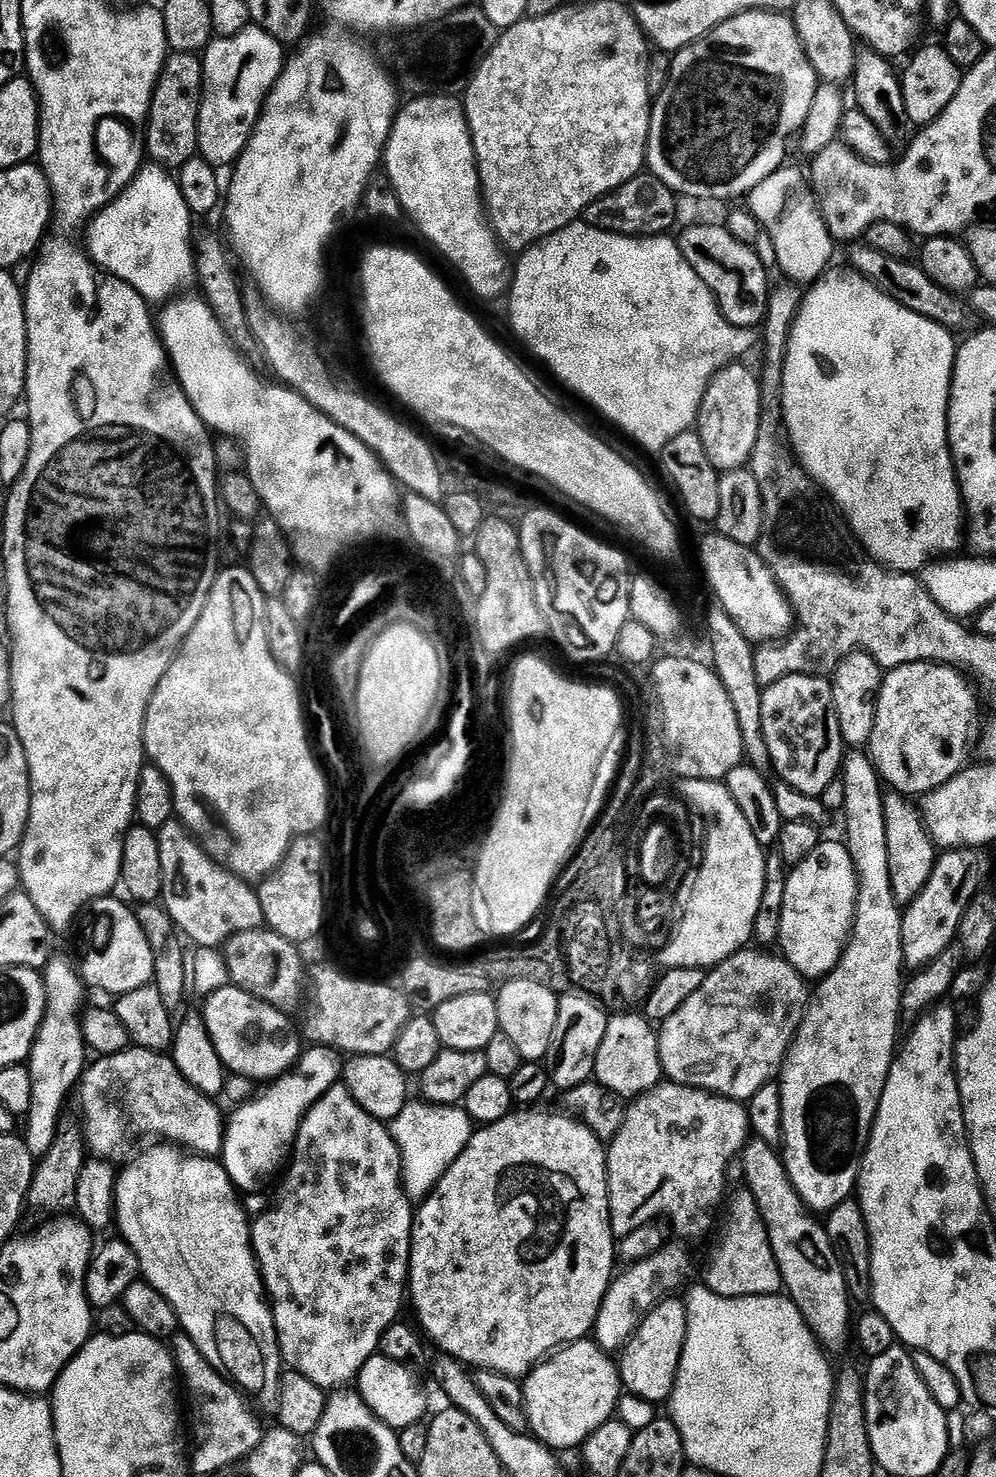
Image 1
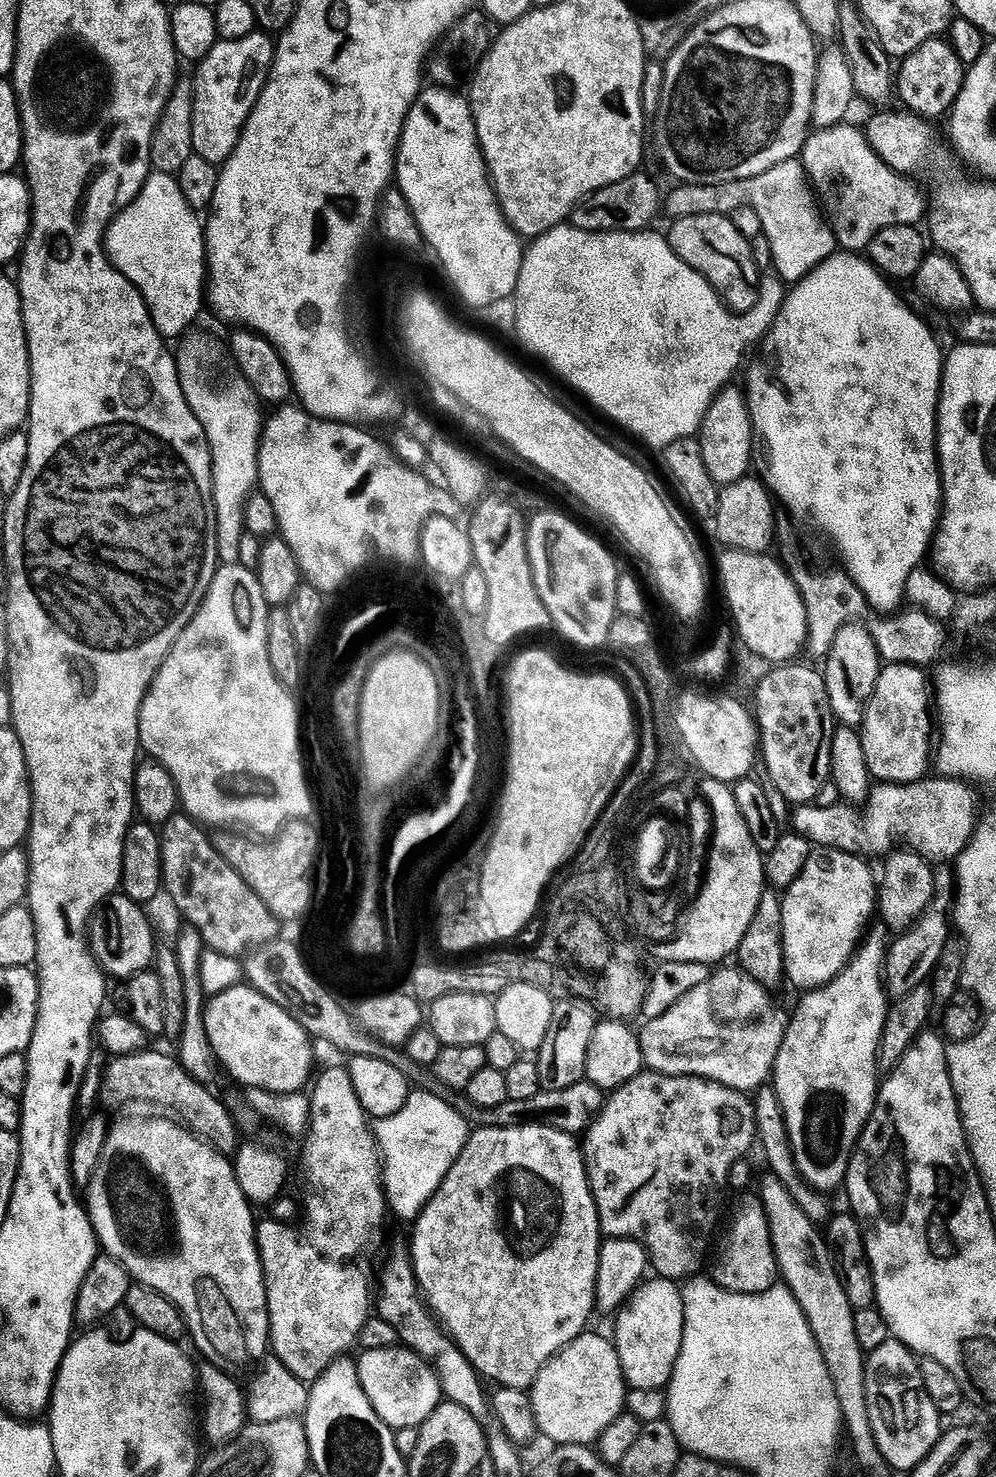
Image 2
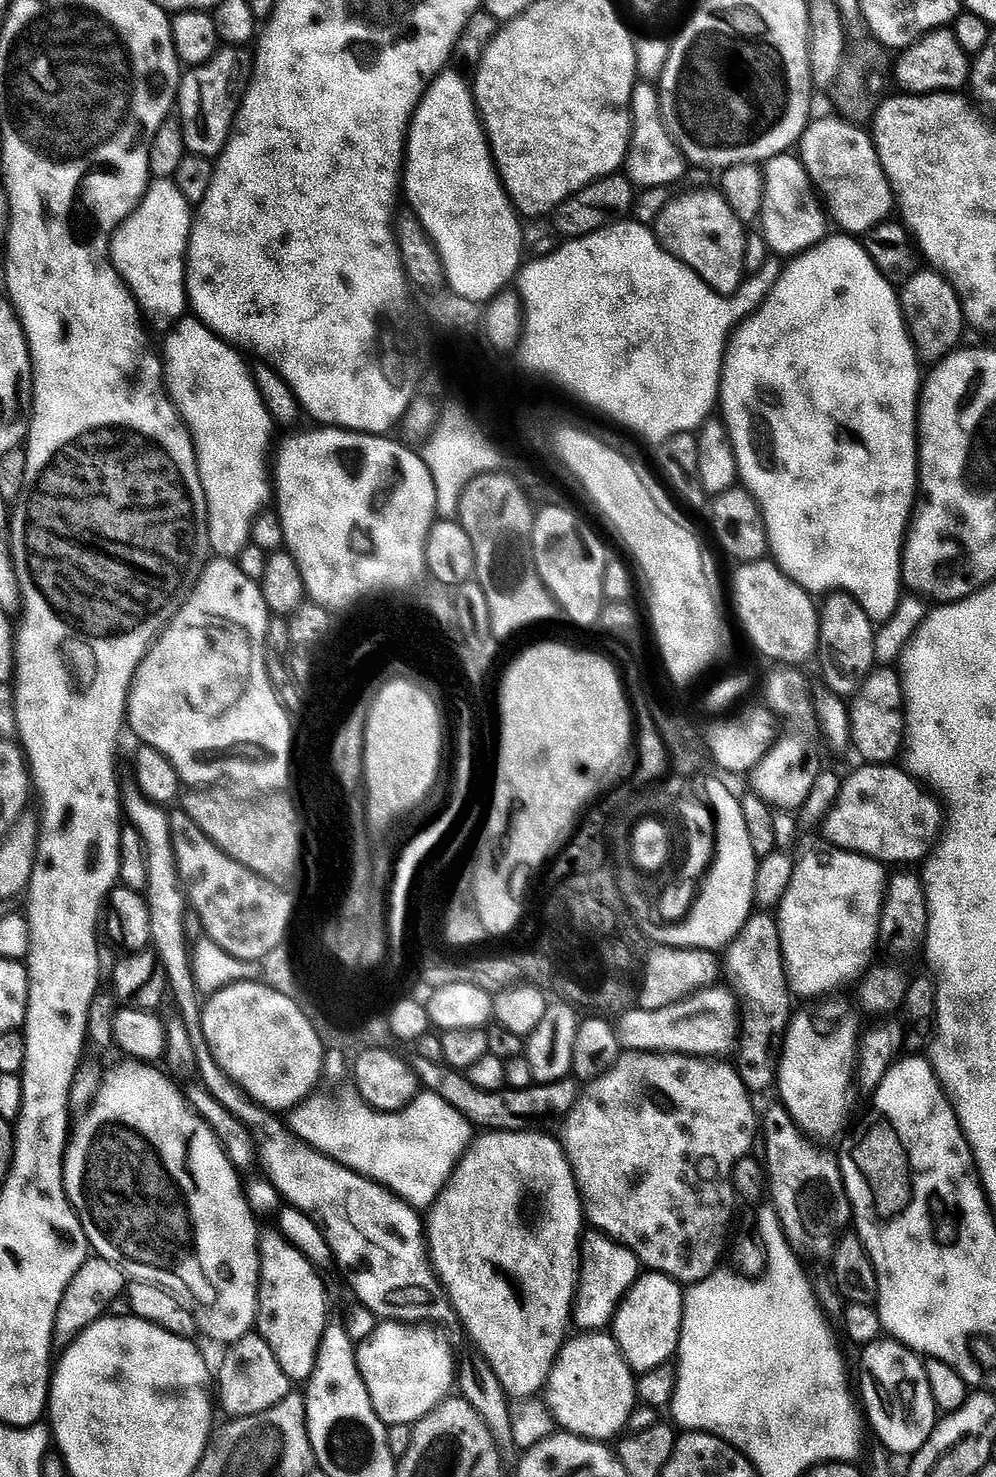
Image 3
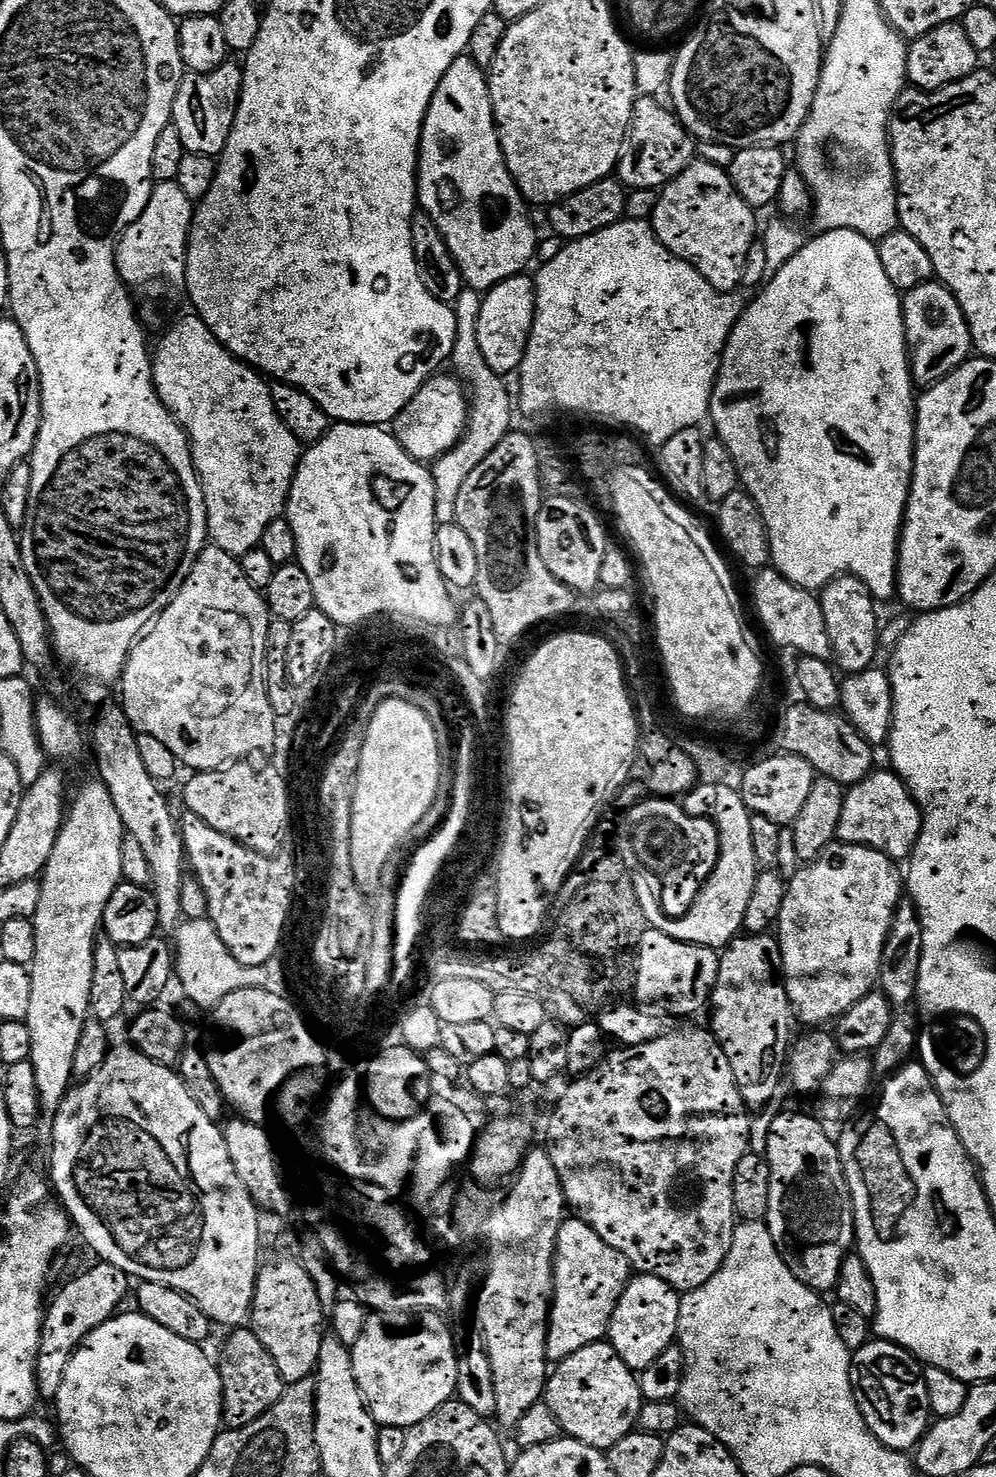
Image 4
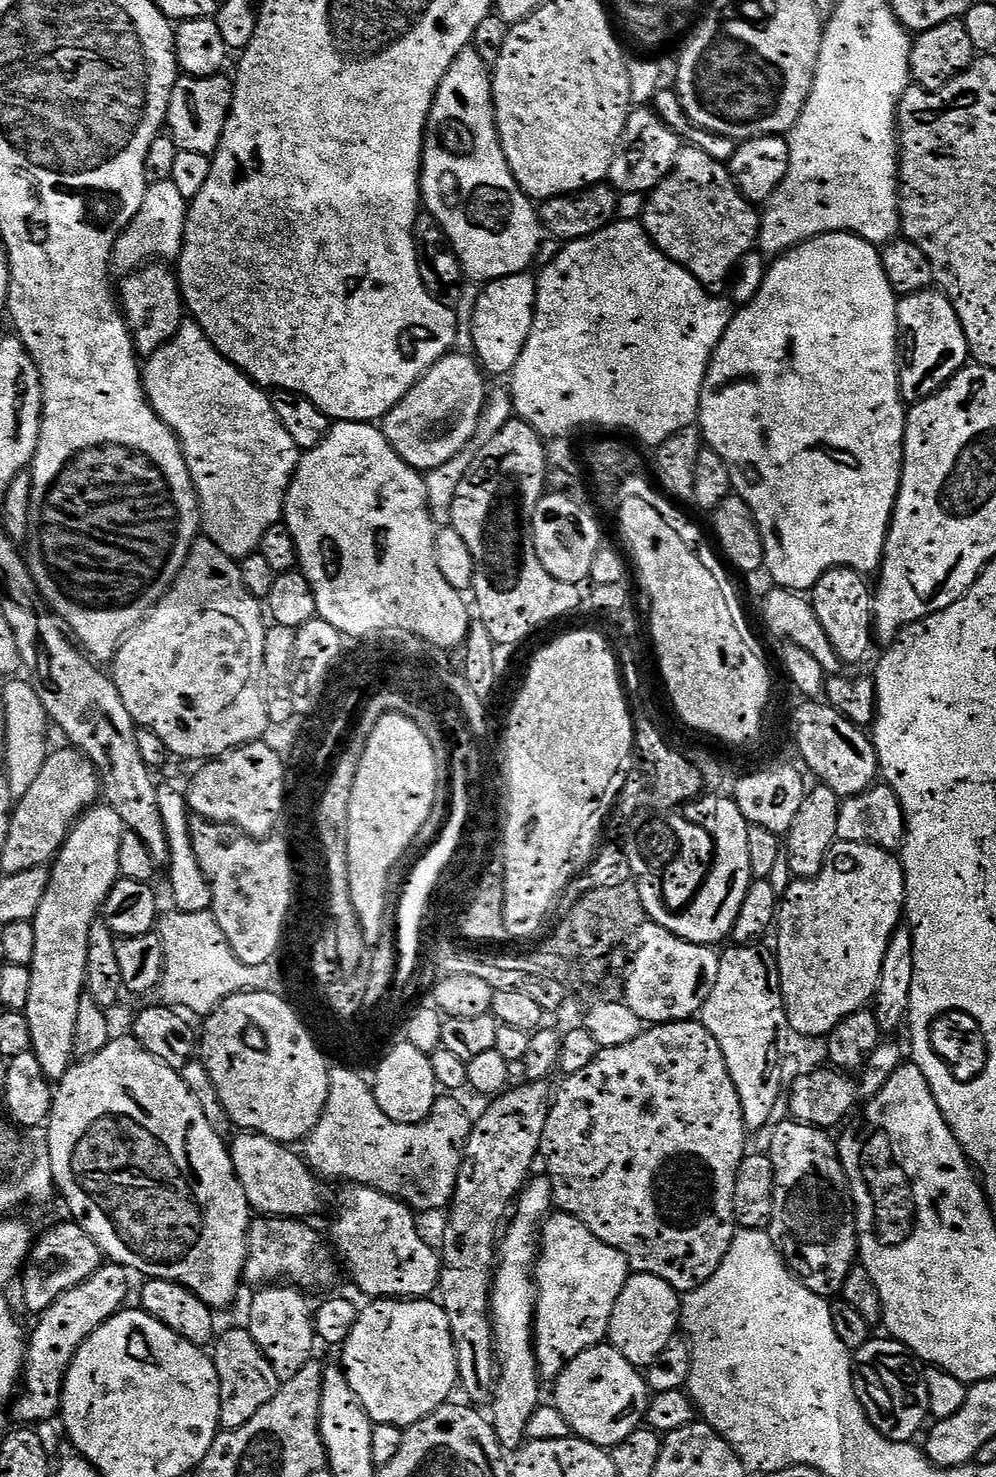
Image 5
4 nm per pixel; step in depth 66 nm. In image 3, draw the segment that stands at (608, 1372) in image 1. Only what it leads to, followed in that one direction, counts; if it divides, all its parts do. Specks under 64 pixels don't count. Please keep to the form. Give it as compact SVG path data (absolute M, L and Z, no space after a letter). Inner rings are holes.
M580 1334L577 1340L569 1339L560 1349L552 1373L548 1375L546 1385L546 1403L552 1412L552 1419L563 1431L573 1436L582 1436L586 1440L612 1442L620 1431L629 1427L632 1412L638 1407L636 1399L637 1377L632 1368L624 1361L620 1347L612 1334Z

